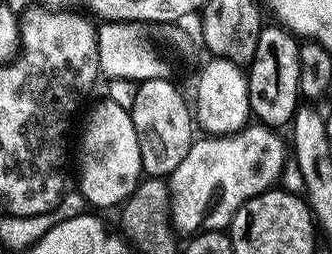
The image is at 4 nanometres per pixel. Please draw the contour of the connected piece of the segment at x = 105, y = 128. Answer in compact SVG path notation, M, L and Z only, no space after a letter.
M100 99L91 109L87 122L83 125L83 138L79 141L79 184L77 189L86 199L86 204L99 209L111 209L122 206L144 176L141 163L141 147L137 143L137 131L133 127L131 111L117 103Z

